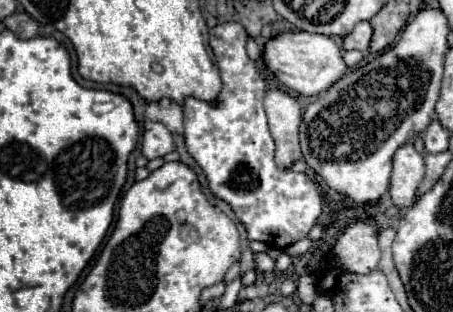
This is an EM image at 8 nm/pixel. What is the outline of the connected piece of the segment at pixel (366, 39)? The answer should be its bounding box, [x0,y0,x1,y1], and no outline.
[344,21,372,53]

